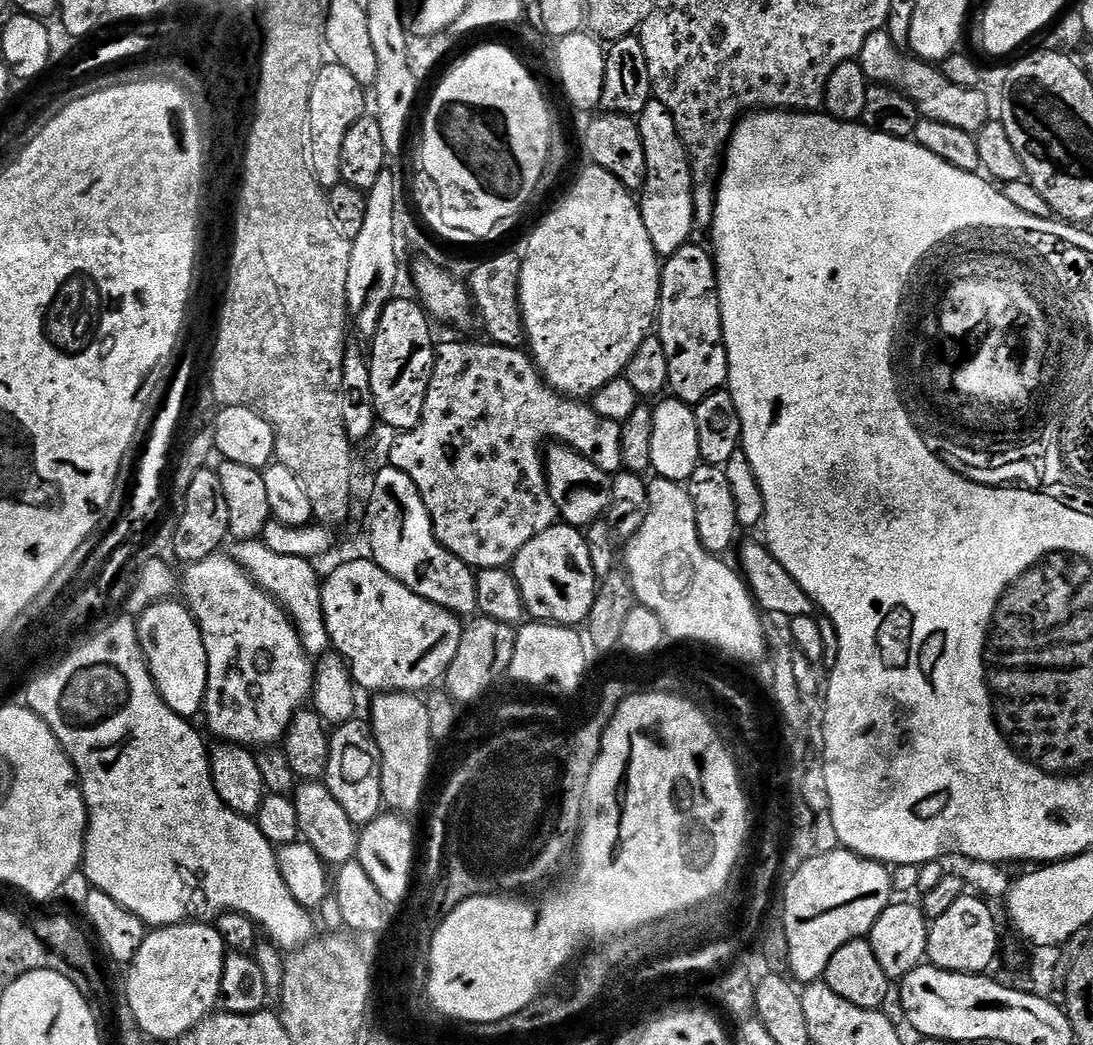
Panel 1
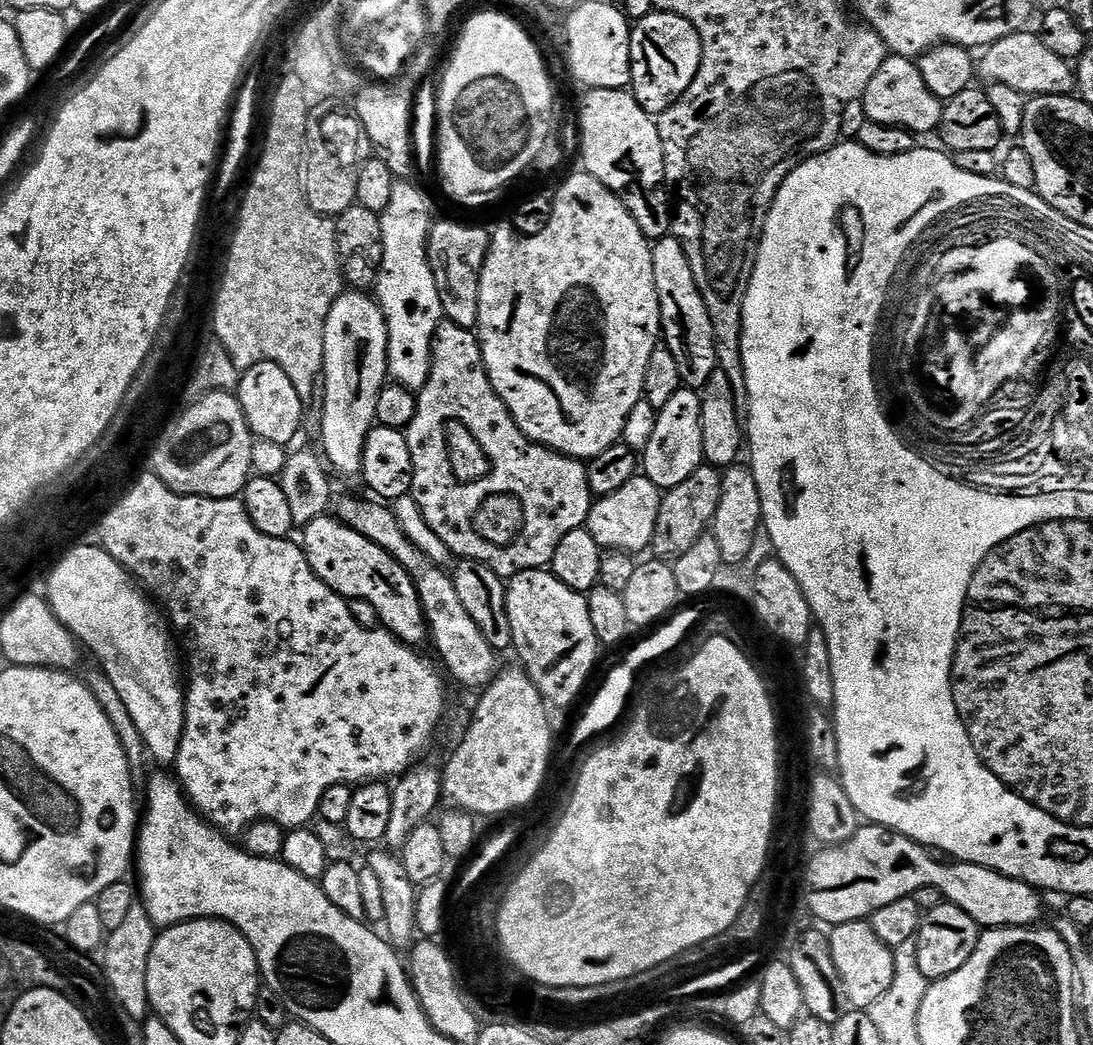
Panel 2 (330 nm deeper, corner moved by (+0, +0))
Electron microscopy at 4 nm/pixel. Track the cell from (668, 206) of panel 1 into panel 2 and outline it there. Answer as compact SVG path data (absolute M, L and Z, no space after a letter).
M654 10L646 18L635 21L630 42L630 91L648 116L659 118L690 90L690 82L694 82L701 62L701 35L686 18Z

